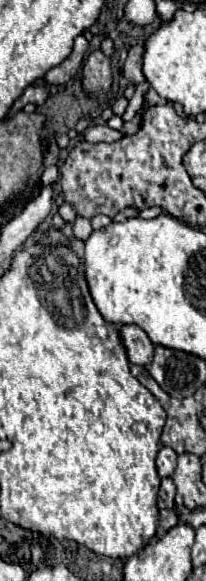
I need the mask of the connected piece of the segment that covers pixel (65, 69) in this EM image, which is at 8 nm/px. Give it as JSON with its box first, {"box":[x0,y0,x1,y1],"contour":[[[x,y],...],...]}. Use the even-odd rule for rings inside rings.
{"box":[44,37,88,85],"contour":[[[78,37],[78,39],[74,41],[74,49],[72,49],[72,53],[68,55],[68,59],[62,61],[60,65],[52,67],[52,69],[44,75],[44,81],[46,81],[48,85],[62,85],[62,83],[66,83],[68,79],[72,79],[72,77],[78,73],[80,65],[82,65],[82,59],[84,59],[86,49],[88,49],[88,41],[86,41],[84,37]]]}

